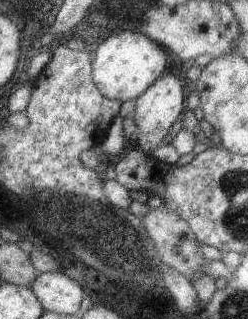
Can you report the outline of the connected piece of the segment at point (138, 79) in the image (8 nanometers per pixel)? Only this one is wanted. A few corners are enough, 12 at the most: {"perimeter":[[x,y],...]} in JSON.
{"perimeter":[[112,31],[92,81],[112,101],[138,99],[166,73],[162,47]]}

